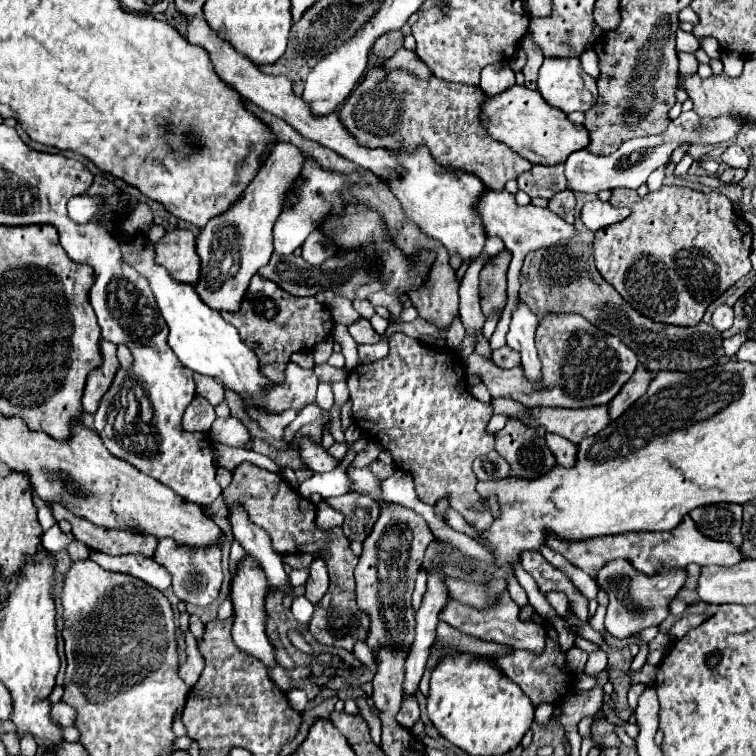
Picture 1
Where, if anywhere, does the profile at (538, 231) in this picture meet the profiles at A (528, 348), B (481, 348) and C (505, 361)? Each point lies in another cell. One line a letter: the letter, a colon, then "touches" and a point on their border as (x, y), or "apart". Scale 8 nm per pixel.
A: touches (509, 320)
B: touches (490, 346)
C: touches (499, 347)

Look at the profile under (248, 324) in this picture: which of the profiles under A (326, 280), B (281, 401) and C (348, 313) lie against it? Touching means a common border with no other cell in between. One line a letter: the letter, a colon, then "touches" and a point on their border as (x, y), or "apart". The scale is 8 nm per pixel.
A: touches (281, 287)
B: touches (282, 373)
C: touches (330, 314)

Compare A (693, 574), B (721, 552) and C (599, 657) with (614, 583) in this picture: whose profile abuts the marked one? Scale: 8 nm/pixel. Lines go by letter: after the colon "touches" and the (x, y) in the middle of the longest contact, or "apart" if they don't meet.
A: touches (685, 577)
B: touches (635, 568)
C: apart

